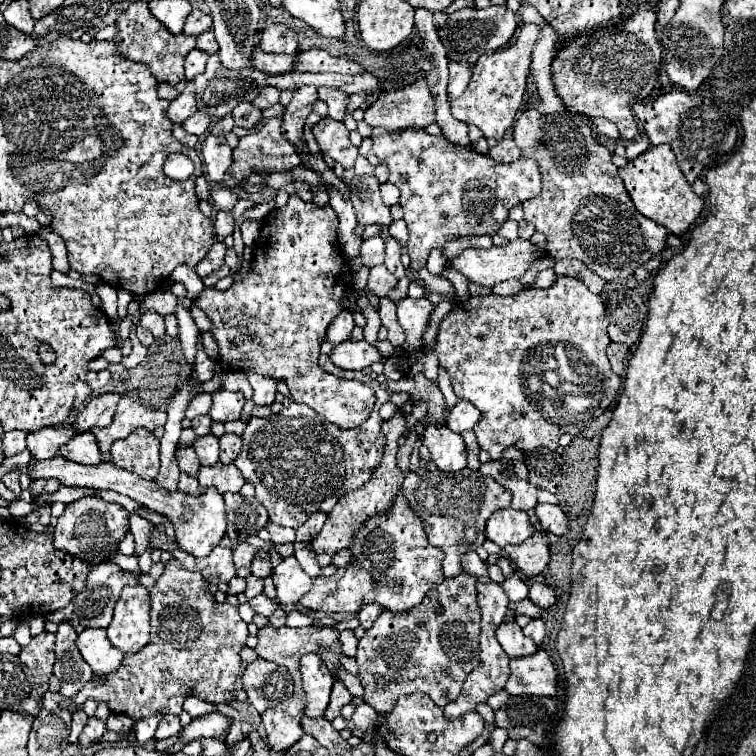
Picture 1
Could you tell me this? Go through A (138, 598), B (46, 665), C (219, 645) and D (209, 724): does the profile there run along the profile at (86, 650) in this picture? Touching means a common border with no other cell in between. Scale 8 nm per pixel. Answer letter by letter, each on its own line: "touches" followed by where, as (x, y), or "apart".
A: touches (112, 643)
B: apart
C: touches (117, 668)
D: apart

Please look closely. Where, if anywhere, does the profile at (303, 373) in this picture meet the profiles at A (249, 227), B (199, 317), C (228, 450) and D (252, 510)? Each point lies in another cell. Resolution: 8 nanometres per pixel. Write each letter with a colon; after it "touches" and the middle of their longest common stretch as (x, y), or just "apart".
A: touches (258, 235)
B: touches (204, 314)
C: apart
D: apart

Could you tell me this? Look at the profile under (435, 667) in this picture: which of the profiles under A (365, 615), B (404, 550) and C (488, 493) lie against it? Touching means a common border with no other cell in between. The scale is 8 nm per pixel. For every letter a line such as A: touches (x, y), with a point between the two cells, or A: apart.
A: touches (375, 620)
B: touches (416, 605)
C: touches (453, 577)

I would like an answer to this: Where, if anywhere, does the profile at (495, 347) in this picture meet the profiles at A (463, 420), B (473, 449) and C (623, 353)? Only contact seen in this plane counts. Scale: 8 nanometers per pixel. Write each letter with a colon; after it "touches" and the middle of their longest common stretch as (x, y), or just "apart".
A: touches (475, 407)
B: touches (476, 439)
C: touches (610, 363)

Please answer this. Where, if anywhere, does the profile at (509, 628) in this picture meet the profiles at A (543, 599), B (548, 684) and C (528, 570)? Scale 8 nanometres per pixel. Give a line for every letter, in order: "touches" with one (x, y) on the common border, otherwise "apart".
A: apart
B: touches (525, 656)
C: apart

